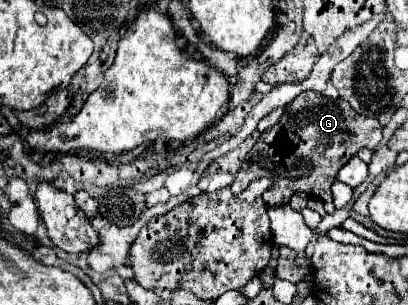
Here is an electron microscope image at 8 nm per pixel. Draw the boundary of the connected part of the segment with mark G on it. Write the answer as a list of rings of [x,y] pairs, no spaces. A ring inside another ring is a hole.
[[[305,91],[285,107],[279,123],[265,131],[249,151],[243,167],[231,185],[233,193],[241,193],[253,179],[267,177],[273,185],[263,199],[269,207],[287,205],[291,195],[303,191],[321,201],[331,201],[331,185],[335,173],[361,149],[375,149],[381,141],[381,125],[373,117],[357,115],[347,101],[331,101],[319,93]]]

